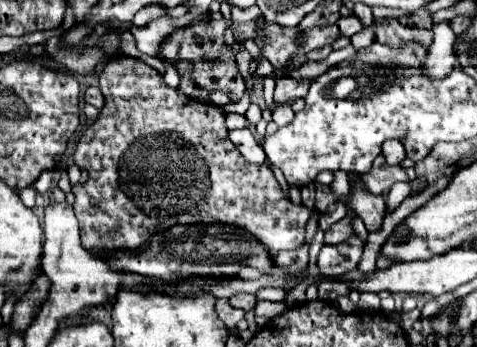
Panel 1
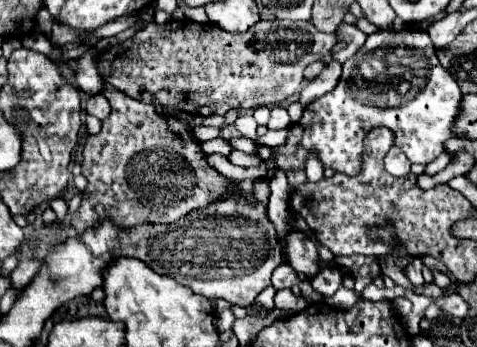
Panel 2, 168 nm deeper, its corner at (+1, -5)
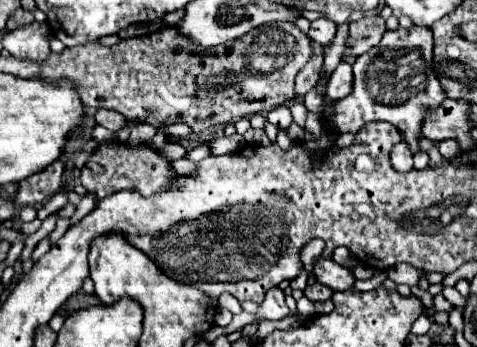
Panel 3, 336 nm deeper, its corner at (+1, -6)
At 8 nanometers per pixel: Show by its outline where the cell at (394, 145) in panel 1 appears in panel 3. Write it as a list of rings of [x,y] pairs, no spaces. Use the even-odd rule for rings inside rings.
[[[400,141],[398,145],[392,147],[390,161],[392,161],[392,167],[400,173],[408,173],[412,169],[412,153],[404,141]]]

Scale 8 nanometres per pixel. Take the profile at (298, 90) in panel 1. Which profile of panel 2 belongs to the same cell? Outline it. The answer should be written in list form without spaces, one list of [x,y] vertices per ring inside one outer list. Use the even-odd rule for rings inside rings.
[[[332,60],[332,62],[322,70],[322,74],[320,74],[318,78],[314,78],[314,80],[310,80],[310,82],[306,84],[306,88],[304,88],[302,94],[300,94],[300,102],[302,102],[304,106],[308,106],[308,104],[314,102],[316,98],[328,94],[328,92],[338,84],[340,74],[342,74],[342,66]]]

